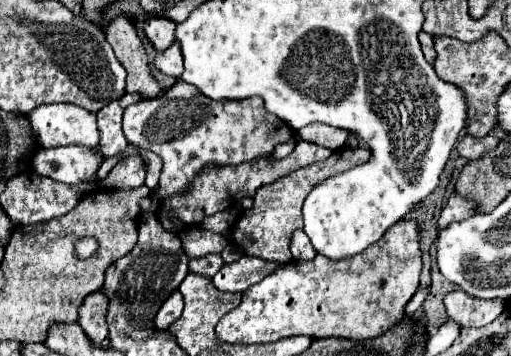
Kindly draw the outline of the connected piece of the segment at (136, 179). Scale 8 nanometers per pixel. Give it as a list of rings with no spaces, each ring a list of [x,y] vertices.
[[[128,155],[110,171],[102,185],[106,189],[134,189],[144,185],[144,177],[146,177],[144,159],[140,155]]]

